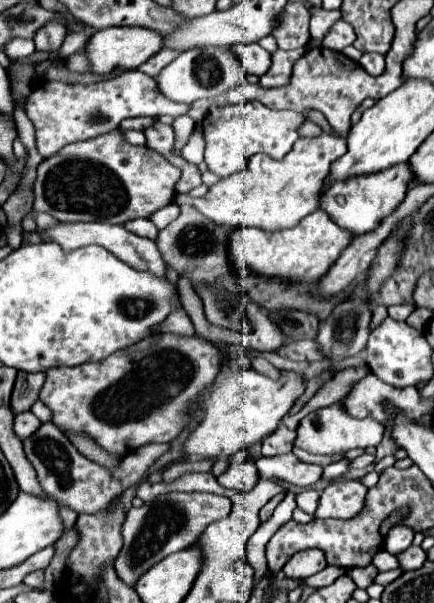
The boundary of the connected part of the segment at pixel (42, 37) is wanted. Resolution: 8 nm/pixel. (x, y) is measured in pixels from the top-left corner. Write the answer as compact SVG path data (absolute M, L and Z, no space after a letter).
M47 23L45 27L41 27L41 31L37 31L33 41L37 45L37 51L57 51L65 35L67 31L65 27L61 27L61 23Z

